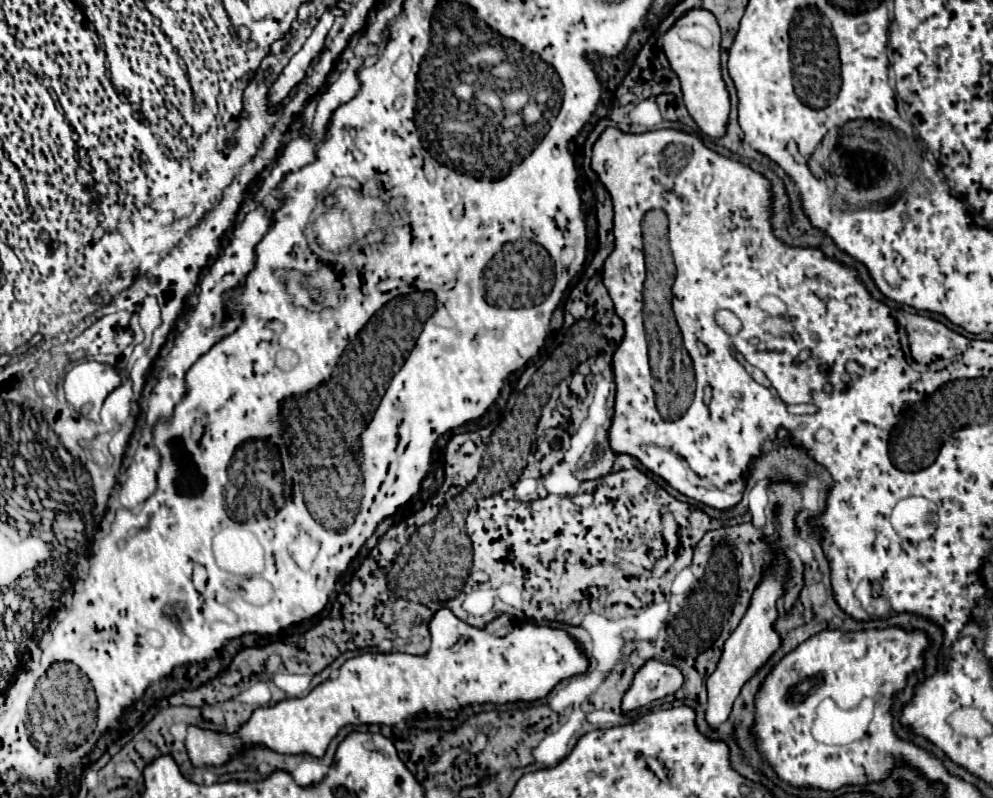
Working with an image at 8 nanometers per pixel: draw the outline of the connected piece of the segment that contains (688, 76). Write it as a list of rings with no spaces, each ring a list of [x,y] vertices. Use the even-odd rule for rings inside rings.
[[[692,9],[664,35],[664,53],[672,71],[680,79],[682,99],[700,131],[708,137],[720,139],[726,135],[730,115],[730,93],[722,79],[720,67],[720,27],[716,17],[706,9]]]

